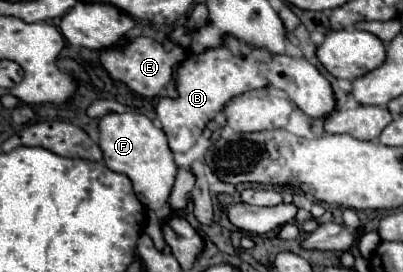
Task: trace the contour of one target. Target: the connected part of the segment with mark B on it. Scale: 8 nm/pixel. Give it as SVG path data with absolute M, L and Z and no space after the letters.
M225 46L209 48L203 54L189 56L177 68L177 98L159 98L157 102L157 118L161 120L163 132L169 138L169 148L173 152L187 152L197 138L203 134L207 124L215 120L219 112L225 110L229 100L259 90L265 86L279 88L287 92L291 102L301 108L309 118L325 118L335 110L337 98L329 84L329 80L305 58L291 58L269 54L265 50L251 50L245 60L233 56Z

